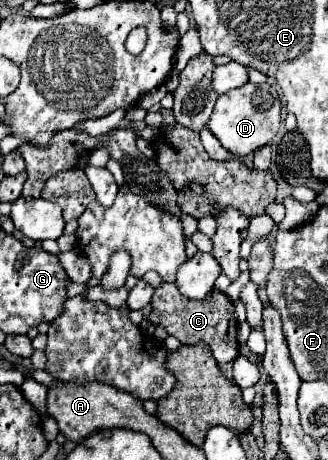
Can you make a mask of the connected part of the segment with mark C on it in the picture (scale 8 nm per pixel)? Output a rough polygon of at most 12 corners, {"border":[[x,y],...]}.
{"border":[[176,283],[154,289],[150,321],[182,345],[238,357],[234,305],[214,289],[192,301]]}

